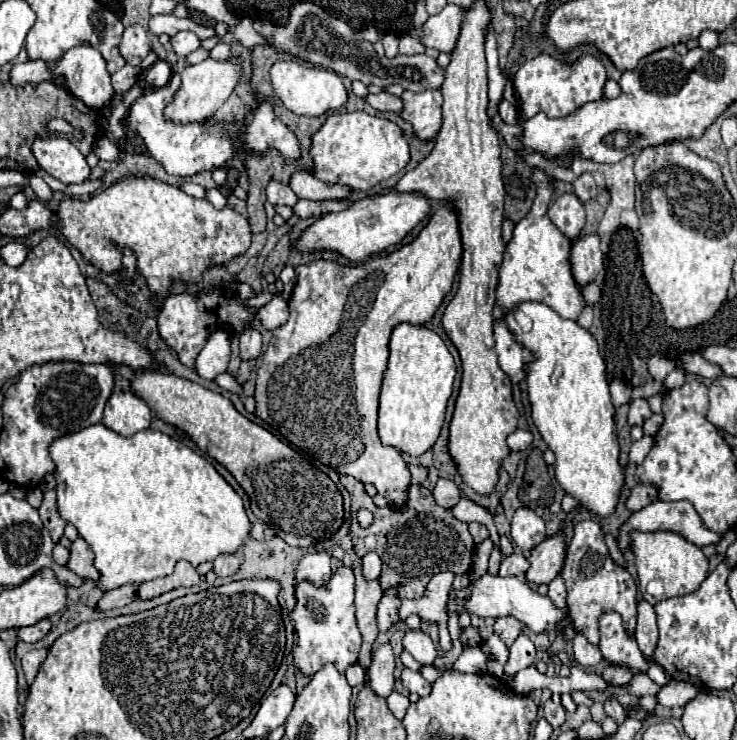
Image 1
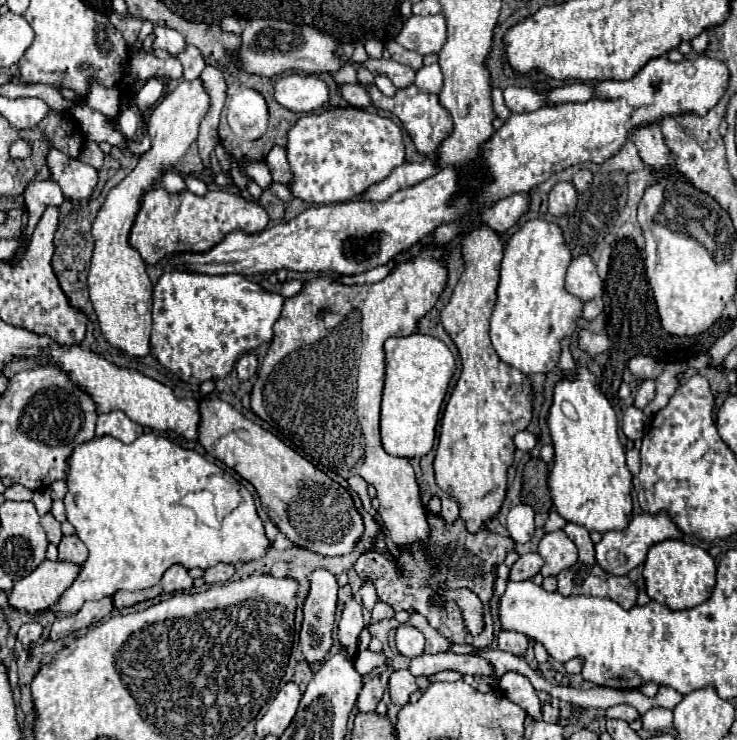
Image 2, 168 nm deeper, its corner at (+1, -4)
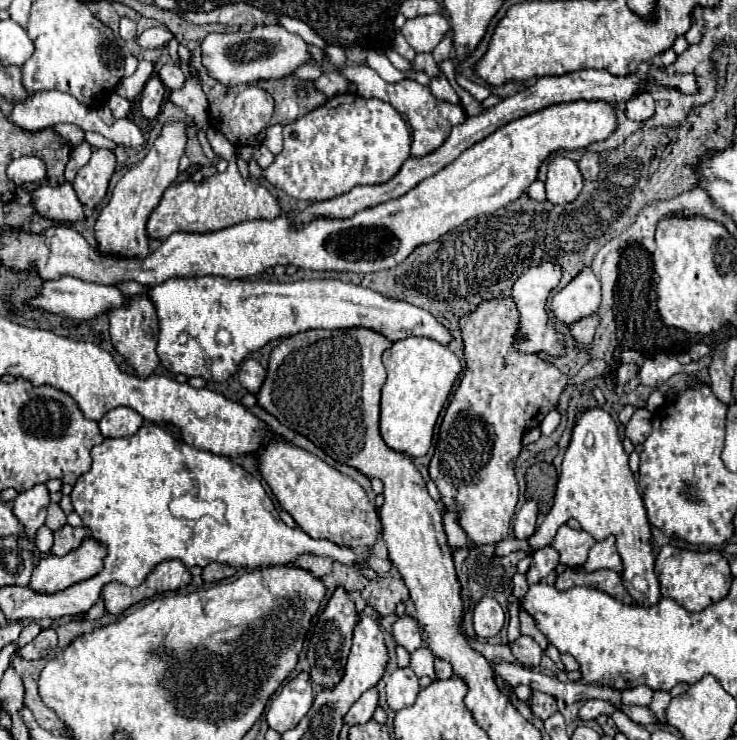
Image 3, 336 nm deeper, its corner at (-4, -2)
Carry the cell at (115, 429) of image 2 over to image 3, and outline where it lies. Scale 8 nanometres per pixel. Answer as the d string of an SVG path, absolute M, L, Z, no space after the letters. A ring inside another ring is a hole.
M120 406L120 408L110 410L100 420L100 432L110 438L122 438L122 436L136 434L138 428L142 426L142 422L144 422L144 418L136 410Z

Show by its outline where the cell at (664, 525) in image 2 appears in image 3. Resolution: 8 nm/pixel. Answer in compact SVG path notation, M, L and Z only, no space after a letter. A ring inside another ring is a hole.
M606 538L602 542L596 542L588 554L588 560L584 564L586 572L596 572L596 570L614 570L622 572L622 560L618 556L618 550L614 546L614 538Z

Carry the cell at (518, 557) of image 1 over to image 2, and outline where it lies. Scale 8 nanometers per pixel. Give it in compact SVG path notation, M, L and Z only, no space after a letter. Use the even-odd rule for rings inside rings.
M535 552L523 554L523 556L519 556L519 560L513 564L513 568L511 568L511 572L509 572L509 580L530 580L539 572L541 564L543 564L543 560L541 560L539 554L535 554Z

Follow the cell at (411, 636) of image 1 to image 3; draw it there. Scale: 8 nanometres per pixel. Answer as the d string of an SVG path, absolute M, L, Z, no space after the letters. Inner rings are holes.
M404 614L400 616L394 624L392 624L392 636L396 638L396 642L400 646L404 646L408 652L414 652L416 648L422 646L422 634L420 634L420 628L418 628L418 622Z

